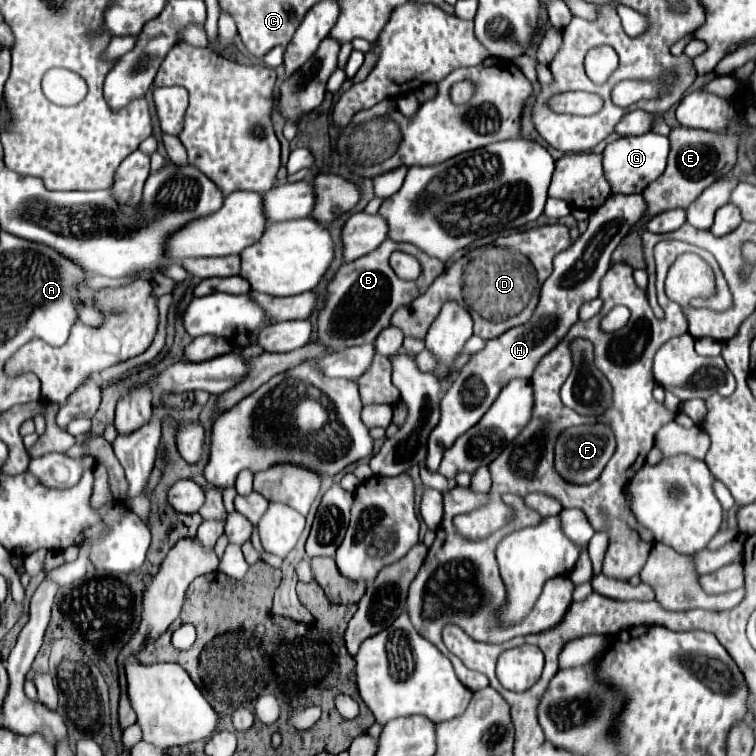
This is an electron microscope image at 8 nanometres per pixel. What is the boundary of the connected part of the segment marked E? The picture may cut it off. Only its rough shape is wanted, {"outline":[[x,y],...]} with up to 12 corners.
{"outline":[[676,126],[644,220],[688,208],[736,164],[740,126]]}

